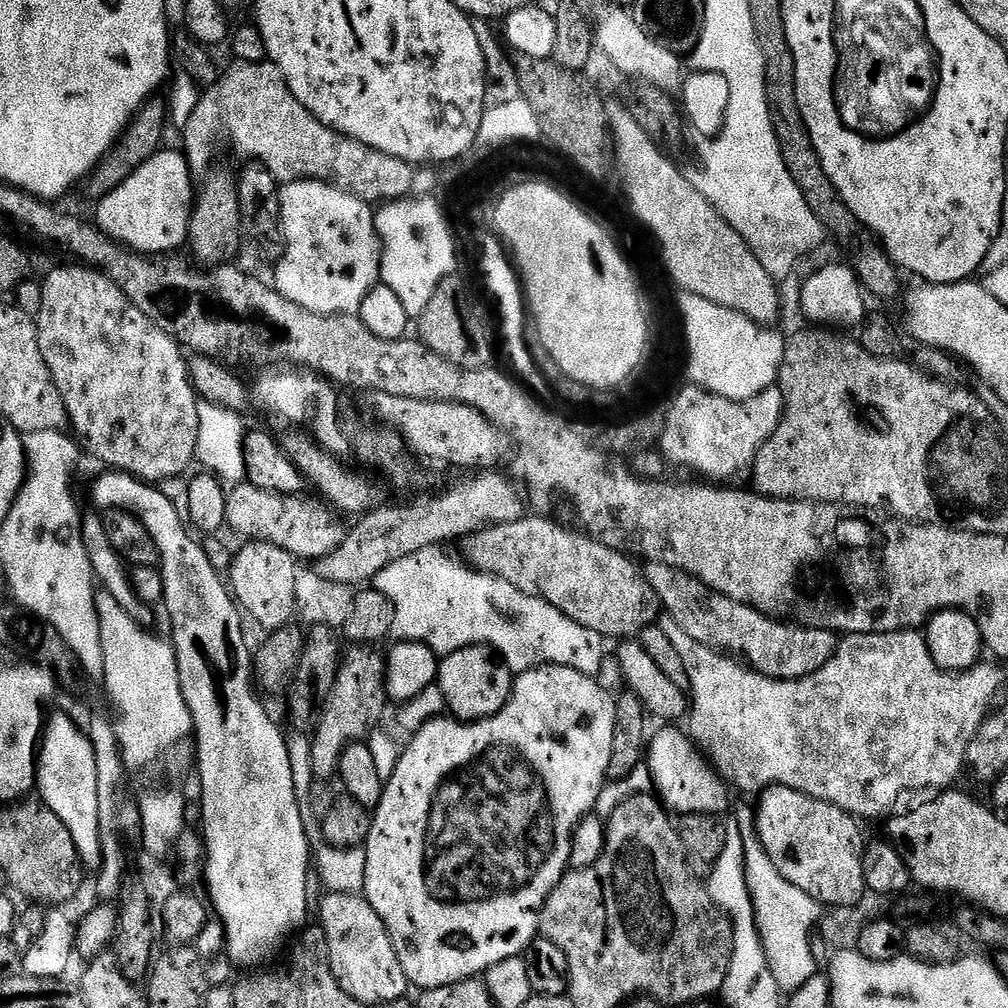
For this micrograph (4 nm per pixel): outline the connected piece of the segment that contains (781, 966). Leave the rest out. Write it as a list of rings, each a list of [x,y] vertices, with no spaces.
[[[755,815],[738,817],[735,827],[742,834],[746,886],[750,890],[752,910],[756,915],[756,929],[760,935],[768,965],[780,989],[791,994],[803,986],[814,973],[810,939],[821,919],[822,905],[814,898],[810,898],[810,894],[802,894],[798,886],[786,882],[786,878],[778,874],[774,862],[770,862],[770,854],[766,854],[758,836]]]

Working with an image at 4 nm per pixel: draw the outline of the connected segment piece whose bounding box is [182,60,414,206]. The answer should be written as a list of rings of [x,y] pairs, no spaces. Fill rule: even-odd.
[[[241,60],[229,65],[221,71],[214,86],[203,89],[189,122],[182,129],[182,151],[193,174],[207,172],[213,167],[216,151],[229,144],[238,155],[264,164],[281,185],[295,180],[323,180],[373,206],[405,199],[412,192],[413,165],[327,128],[294,98],[278,66]]]

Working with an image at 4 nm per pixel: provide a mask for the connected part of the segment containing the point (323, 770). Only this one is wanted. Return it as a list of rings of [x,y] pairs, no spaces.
[[[352,646],[341,655],[333,689],[314,731],[311,733],[313,774],[317,781],[327,781],[337,775],[342,750],[357,742],[367,741],[373,729],[379,729],[384,707],[390,704],[384,691],[385,657],[372,646]]]

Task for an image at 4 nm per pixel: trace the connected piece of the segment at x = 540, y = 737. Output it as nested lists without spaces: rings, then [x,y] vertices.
[[[544,664],[541,668],[532,668],[529,672],[519,673],[515,677],[512,685],[512,697],[506,702],[506,706],[502,706],[502,710],[498,710],[498,714],[494,714],[485,720],[473,720],[471,722],[449,718],[447,715],[437,716],[435,720],[423,724],[409,739],[412,741],[409,742],[408,749],[406,746],[401,751],[397,769],[394,770],[393,777],[390,778],[388,783],[385,783],[382,802],[374,809],[368,843],[363,845],[363,850],[366,854],[366,882],[364,883],[362,894],[368,899],[370,906],[374,906],[378,918],[382,918],[382,922],[390,934],[390,942],[394,946],[394,954],[398,954],[398,962],[406,974],[409,985],[416,987],[417,984],[417,989],[427,990],[429,988],[441,988],[447,984],[457,984],[463,980],[471,980],[487,972],[490,966],[494,966],[511,956],[518,956],[527,952],[533,940],[537,939],[540,932],[540,911],[544,909],[544,904],[548,901],[548,895],[554,890],[554,886],[558,886],[558,882],[563,878],[564,873],[569,871],[572,842],[575,838],[576,828],[583,822],[584,817],[595,809],[596,799],[600,796],[600,791],[604,789],[608,780],[610,754],[614,746],[614,710],[616,709],[616,701],[611,695],[608,697],[606,689],[600,688],[600,682],[599,679],[582,674],[578,670],[567,668],[566,666],[558,666],[557,664]]]

